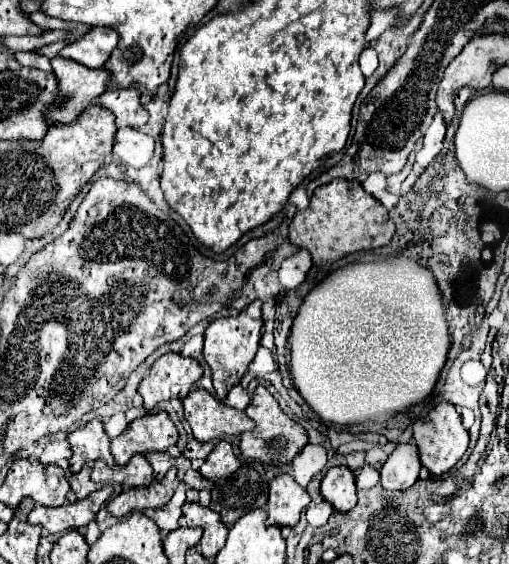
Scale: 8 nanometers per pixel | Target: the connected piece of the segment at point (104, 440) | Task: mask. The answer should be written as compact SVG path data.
M92 420L86 426L74 430L68 436L72 444L72 458L70 458L70 472L76 474L86 462L94 462L102 458L108 466L114 466L114 458L110 454L110 438L102 428L100 420Z

